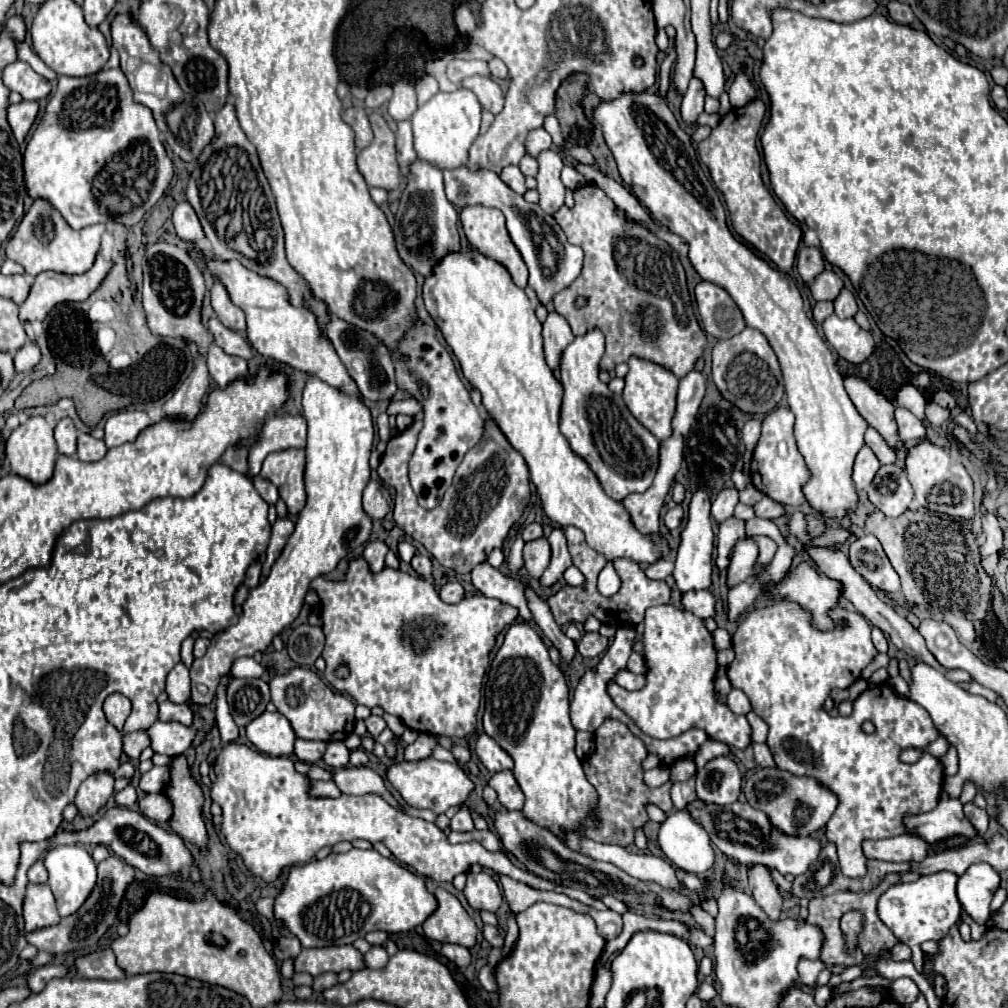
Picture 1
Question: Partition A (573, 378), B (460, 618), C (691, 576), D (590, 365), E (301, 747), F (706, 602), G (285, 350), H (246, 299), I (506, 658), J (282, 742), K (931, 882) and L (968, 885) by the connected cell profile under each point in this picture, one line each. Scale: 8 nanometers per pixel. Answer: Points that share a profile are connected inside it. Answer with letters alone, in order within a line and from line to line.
A D
B
C
E
F
G H
I
J
K
L

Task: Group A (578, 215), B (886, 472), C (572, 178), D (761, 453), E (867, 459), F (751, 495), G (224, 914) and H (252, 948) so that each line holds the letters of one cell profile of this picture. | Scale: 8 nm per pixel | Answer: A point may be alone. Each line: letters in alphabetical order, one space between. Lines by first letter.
A
B
C
D
E
F
G H

